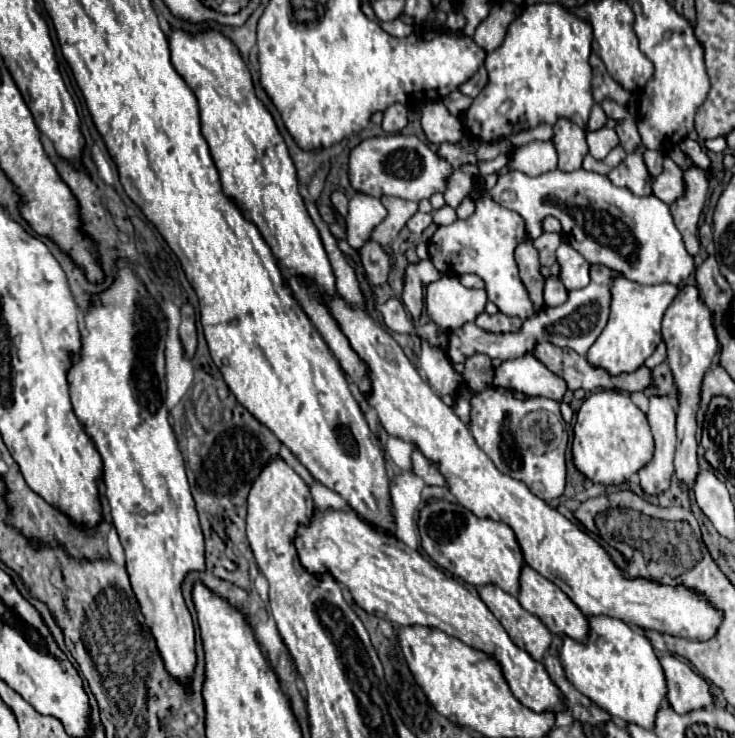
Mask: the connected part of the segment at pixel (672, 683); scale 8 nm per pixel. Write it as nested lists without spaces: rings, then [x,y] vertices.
[[[671,654],[661,656],[659,662],[665,672],[667,700],[675,712],[685,714],[689,710],[705,708],[715,702],[709,694],[707,682],[699,674],[695,674],[685,662]]]

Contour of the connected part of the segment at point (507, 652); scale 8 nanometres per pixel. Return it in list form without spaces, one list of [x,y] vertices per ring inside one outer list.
[[[315,508],[311,522],[297,528],[295,546],[305,570],[317,578],[329,572],[337,582],[347,586],[355,604],[365,612],[397,626],[419,624],[439,628],[467,646],[493,656],[501,666],[513,696],[533,712],[559,714],[567,708],[561,690],[551,680],[543,662],[533,660],[525,650],[513,644],[483,600],[477,594],[473,596],[463,582],[441,572],[401,540],[381,534],[367,522],[359,520],[353,512]]]

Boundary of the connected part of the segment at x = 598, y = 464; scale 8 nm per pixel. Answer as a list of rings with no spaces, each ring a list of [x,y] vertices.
[[[601,390],[591,394],[577,412],[573,460],[575,466],[593,482],[621,484],[653,456],[653,436],[647,416],[631,402],[627,392]]]

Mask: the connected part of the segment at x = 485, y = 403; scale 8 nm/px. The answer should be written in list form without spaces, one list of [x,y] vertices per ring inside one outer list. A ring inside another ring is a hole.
[[[487,388],[471,398],[469,430],[477,446],[507,476],[521,480],[541,500],[549,502],[563,494],[565,488],[565,448],[567,432],[559,412],[559,402],[549,398],[515,400],[507,388]],[[547,418],[555,418],[555,426],[547,426]]]

